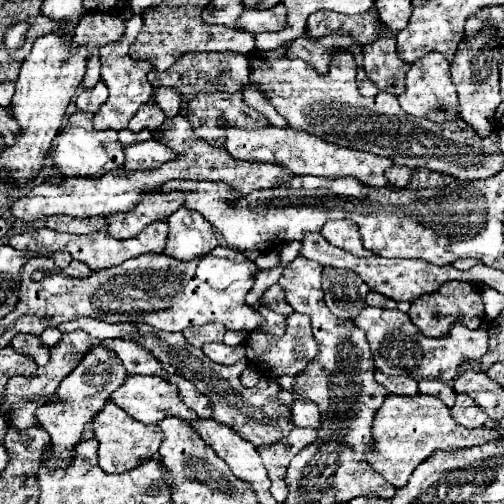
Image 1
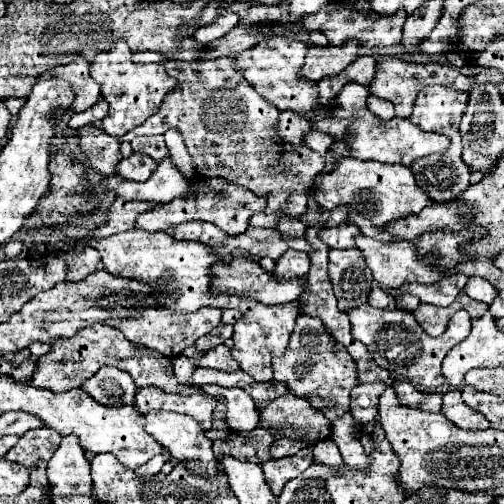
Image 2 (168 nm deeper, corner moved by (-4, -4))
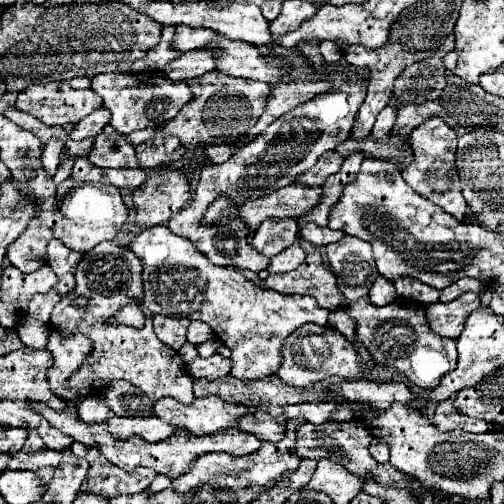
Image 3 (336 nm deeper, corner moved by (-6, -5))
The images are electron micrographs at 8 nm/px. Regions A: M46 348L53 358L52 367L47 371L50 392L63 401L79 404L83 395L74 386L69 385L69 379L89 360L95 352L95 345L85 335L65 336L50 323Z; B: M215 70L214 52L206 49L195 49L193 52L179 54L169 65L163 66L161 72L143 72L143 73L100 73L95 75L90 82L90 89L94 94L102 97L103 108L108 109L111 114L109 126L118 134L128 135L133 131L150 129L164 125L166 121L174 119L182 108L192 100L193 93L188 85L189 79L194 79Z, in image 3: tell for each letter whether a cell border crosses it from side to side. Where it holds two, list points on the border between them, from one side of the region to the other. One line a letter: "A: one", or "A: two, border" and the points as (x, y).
A: one
B: two, border (160, 73), (171, 80), (184, 80), (187, 82)

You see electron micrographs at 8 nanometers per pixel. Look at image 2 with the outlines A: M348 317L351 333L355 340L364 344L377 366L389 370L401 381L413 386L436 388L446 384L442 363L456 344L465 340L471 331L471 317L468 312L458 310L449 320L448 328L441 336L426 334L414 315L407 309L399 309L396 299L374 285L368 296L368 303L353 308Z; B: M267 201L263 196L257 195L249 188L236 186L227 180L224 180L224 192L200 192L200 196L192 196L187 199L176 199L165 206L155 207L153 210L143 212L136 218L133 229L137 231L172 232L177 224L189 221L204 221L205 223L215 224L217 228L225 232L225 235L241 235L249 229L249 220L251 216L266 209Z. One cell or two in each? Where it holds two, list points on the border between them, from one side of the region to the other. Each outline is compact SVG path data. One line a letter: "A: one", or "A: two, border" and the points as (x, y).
A: two, border (366, 303), (382, 309), (398, 308)
B: one

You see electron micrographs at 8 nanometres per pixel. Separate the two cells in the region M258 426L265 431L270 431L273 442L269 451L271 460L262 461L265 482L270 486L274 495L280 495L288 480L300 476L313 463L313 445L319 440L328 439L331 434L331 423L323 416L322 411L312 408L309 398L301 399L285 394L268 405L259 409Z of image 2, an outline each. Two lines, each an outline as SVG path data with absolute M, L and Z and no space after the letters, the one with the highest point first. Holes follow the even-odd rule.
M285 394L268 405L259 409L258 426L265 431L270 431L273 442L269 451L272 459L292 456L305 447L313 447L319 440L328 439L331 434L331 423L323 416L322 411L312 408L309 398L301 399Z
M305 447L292 456L262 461L265 482L274 495L280 495L288 480L300 476L313 463L313 447Z

